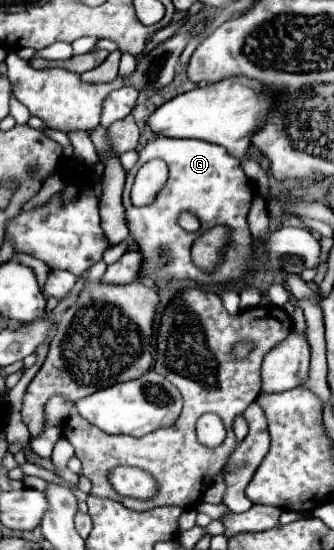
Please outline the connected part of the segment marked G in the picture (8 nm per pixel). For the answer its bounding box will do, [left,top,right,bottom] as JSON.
[123,137,255,287]

